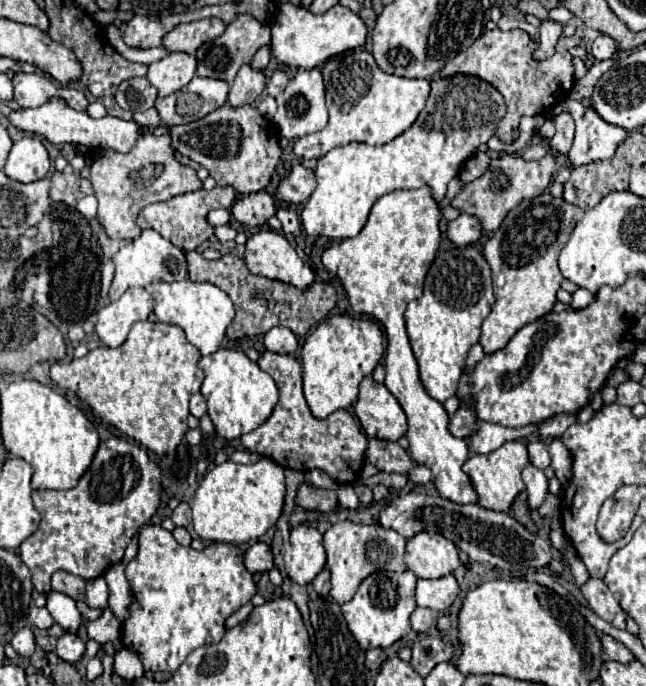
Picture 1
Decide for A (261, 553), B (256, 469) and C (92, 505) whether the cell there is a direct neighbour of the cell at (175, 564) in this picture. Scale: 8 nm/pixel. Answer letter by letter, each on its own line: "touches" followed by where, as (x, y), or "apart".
A: touches (246, 567)
B: touches (223, 543)
C: touches (141, 526)

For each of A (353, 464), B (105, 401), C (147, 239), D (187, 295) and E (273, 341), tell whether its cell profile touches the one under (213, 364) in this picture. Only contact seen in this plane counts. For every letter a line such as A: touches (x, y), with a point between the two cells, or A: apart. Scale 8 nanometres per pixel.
A: touches (275, 404)
B: touches (202, 372)
C: apart
D: touches (211, 353)
E: apart

